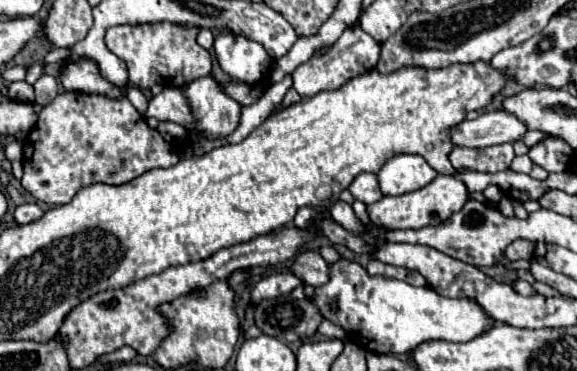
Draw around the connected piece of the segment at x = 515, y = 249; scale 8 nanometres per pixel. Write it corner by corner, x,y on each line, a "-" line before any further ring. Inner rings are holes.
514,241
506,249
506,259
516,261
516,259
530,259
534,255
534,245
530,241

